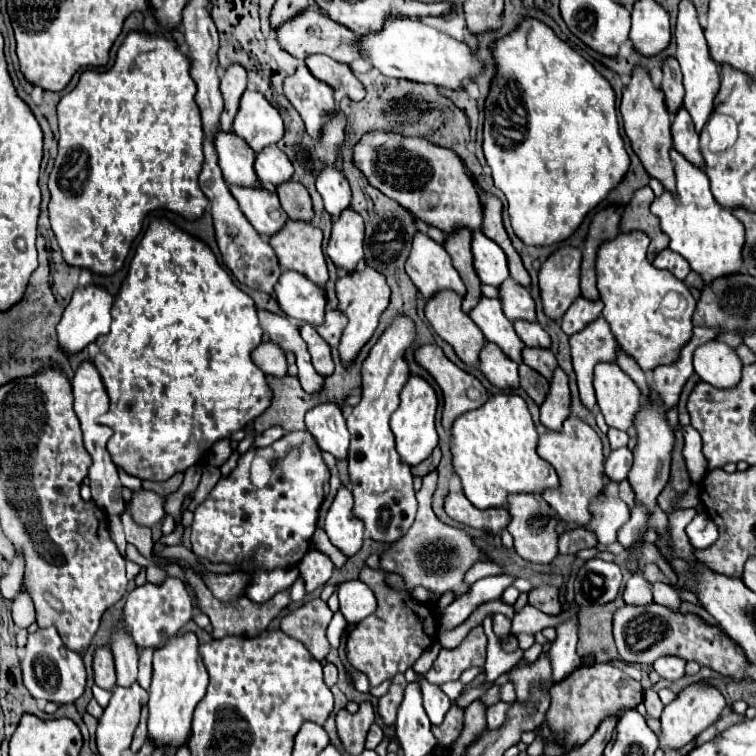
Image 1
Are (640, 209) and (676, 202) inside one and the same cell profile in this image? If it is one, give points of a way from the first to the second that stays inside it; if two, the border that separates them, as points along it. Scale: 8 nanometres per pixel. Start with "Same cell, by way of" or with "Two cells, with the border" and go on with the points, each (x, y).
Two cells, with the border (655, 197), (650, 207), (651, 214), (654, 214), (655, 218), (659, 219), (659, 228), (662, 228), (663, 234), (666, 234), (670, 240), (669, 248)

